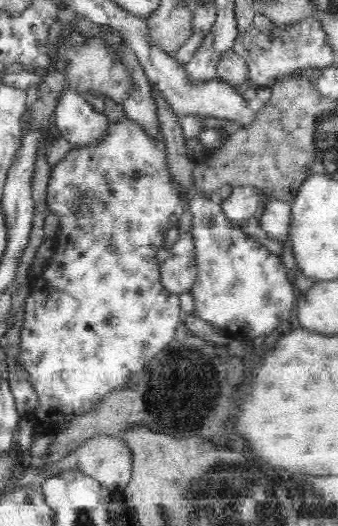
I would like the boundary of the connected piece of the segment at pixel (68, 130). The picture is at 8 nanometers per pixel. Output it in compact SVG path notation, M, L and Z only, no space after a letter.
M64 87L62 96L58 98L53 113L59 136L65 138L73 148L92 146L92 144L100 142L100 140L106 136L106 130L108 130L108 118L106 118L104 112L96 112L84 95L80 96L74 89Z

